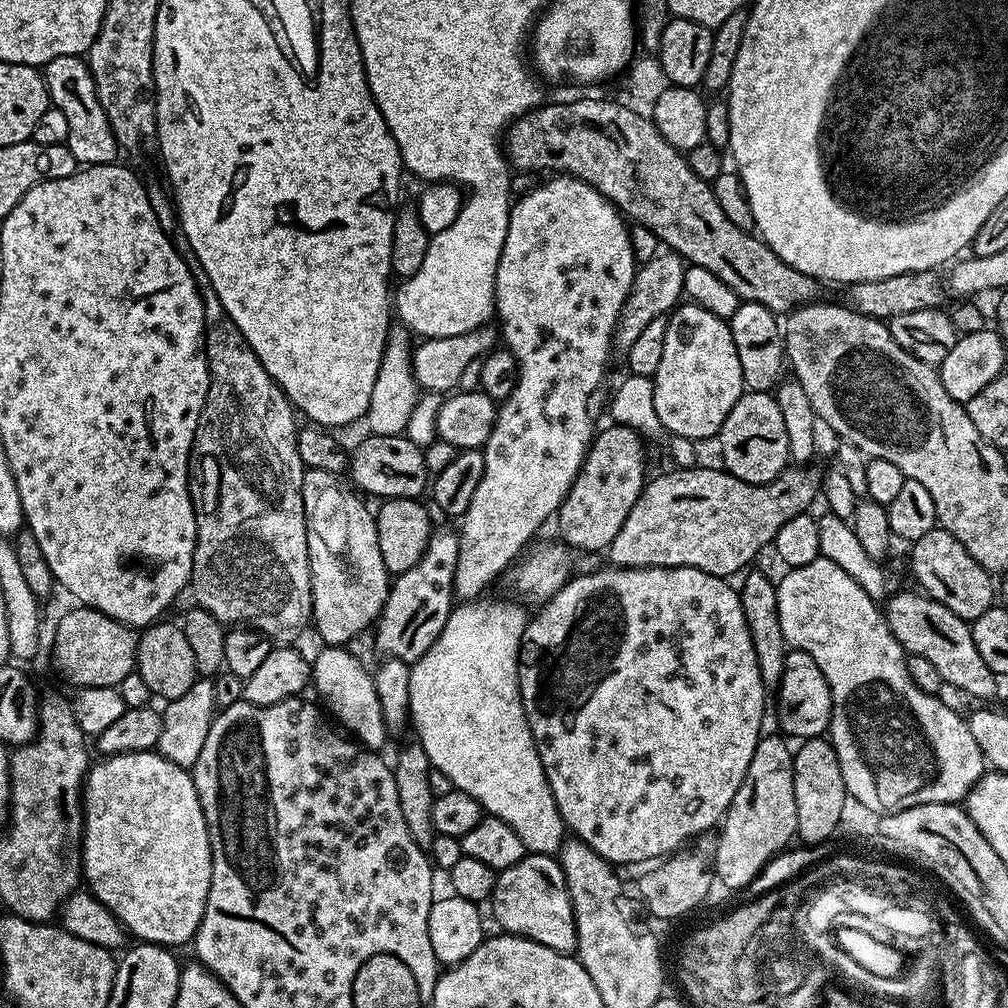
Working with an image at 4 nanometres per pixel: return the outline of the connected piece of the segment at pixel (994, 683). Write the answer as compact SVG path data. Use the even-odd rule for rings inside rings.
M900 592L897 596L892 594L887 597L886 619L896 641L908 656L926 658L926 662L931 662L934 670L938 670L941 681L947 685L949 683L970 696L980 698L982 702L989 701L986 699L997 692L1000 682L974 645L969 621L952 610L946 610L942 602L916 592Z

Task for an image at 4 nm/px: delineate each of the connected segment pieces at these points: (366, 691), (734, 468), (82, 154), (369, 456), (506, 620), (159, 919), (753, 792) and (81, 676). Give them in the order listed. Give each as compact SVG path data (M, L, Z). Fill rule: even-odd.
M324 646L311 661L311 683L316 684L316 692L324 699L323 707L336 715L335 723L345 733L351 734L363 747L369 750L380 750L384 739L389 739L390 733L384 725L382 706L379 705L378 694L375 693L373 673L360 665L356 656L351 656L344 646ZM348 731L348 732L347 732ZM356 736L357 737L356 737Z
M745 391L744 395L738 398L738 402L734 402L734 410L726 414L726 422L722 422L718 433L719 440L724 471L747 484L768 484L774 478L781 476L789 467L786 422L782 422L782 410L772 392Z
M63 56L54 58L43 65L44 85L48 87L48 98L53 109L64 115L64 124L68 127L66 143L70 154L74 154L77 165L114 164L122 149L112 133L110 122L106 118L106 110L102 110L102 102L98 102L98 94L94 86L92 71L88 68L84 56Z
M368 434L365 437L365 440L350 452L350 473L352 472L353 480L351 483L361 493L369 492L372 496L389 500L399 496L423 497L430 484L430 473L426 470L424 461L424 449L410 442L404 434L399 436Z
M477 598L471 602L457 603L451 614L446 618L446 626L434 642L434 646L430 646L430 650L426 650L426 654L422 654L422 658L418 658L415 664L411 665L408 706L410 724L412 728L413 726L416 727L416 732L420 735L417 736L418 742L426 750L429 765L435 771L446 774L446 778L450 778L453 788L470 794L470 798L474 798L480 803L481 809L487 815L502 818L502 822L506 822L506 826L510 826L510 830L514 830L514 834L518 834L518 838L522 838L524 847L529 853L537 856L550 856L559 853L561 844L566 839L566 825L564 819L560 816L558 806L554 802L554 794L548 785L548 779L544 773L544 767L540 761L540 755L536 749L528 719L524 713L524 704L520 701L520 674L518 671L520 639L524 636L524 628L528 625L529 617L527 615L515 616L514 608L508 600L484 599L488 598Z
M159 751L146 752L117 752L114 756L104 756L100 761L89 767L87 776L84 777L82 789L82 880L87 891L98 898L112 911L113 916L129 933L136 935L135 939L150 944L184 944L195 937L204 907L208 901L208 891L212 885L212 847L208 837L208 827L204 811L198 798L196 784L192 780L189 769L170 762L160 755Z
M761 735L754 750L754 758L750 758L746 778L738 794L734 794L728 814L718 832L714 876L719 883L721 880L725 884L721 885L728 890L747 889L748 884L785 847L784 835L788 831L791 833L796 826L792 773L794 752L791 747L788 749L789 741L783 735L775 735Z
M84 605L64 613L54 628L52 658L57 670L73 687L117 687L136 665L139 633L101 611Z

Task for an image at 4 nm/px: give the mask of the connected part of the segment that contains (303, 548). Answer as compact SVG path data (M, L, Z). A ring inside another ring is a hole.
M181 239L176 244L178 254L186 262L186 266L192 272L192 277L196 280L196 285L200 291L201 298L204 299L204 352L208 356L208 393L206 402L202 406L202 414L198 422L196 437L192 443L192 458L188 466L188 489L190 498L194 506L196 515L196 549L194 550L194 562L192 563L192 579L190 581L190 593L197 605L205 608L214 618L218 618L225 626L251 626L259 630L265 637L272 636L292 636L304 623L308 624L312 617L311 600L311 574L307 556L307 530L304 519L304 503L302 502L302 482L306 471L302 458L296 449L296 433L298 431L297 417L284 391L281 390L270 378L270 374L262 366L262 362L250 350L246 338L242 338L242 330L234 323L234 318L226 314L226 306L222 306L222 298L214 290L206 270L198 262L198 254L190 246L190 242Z

